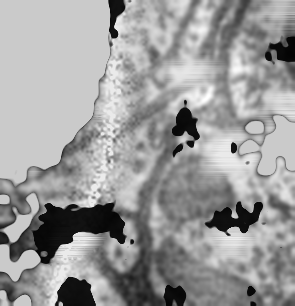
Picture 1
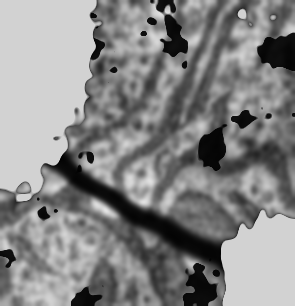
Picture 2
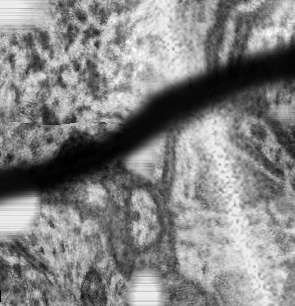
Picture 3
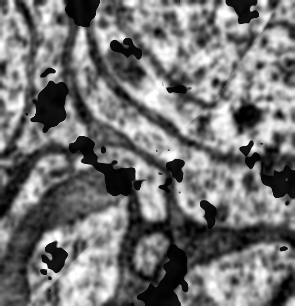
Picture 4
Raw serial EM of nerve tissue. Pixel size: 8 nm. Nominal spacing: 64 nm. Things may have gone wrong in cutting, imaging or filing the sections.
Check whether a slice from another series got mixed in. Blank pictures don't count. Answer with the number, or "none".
none

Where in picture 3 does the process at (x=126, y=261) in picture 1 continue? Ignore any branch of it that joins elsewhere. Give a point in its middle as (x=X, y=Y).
(x=144, y=219)

